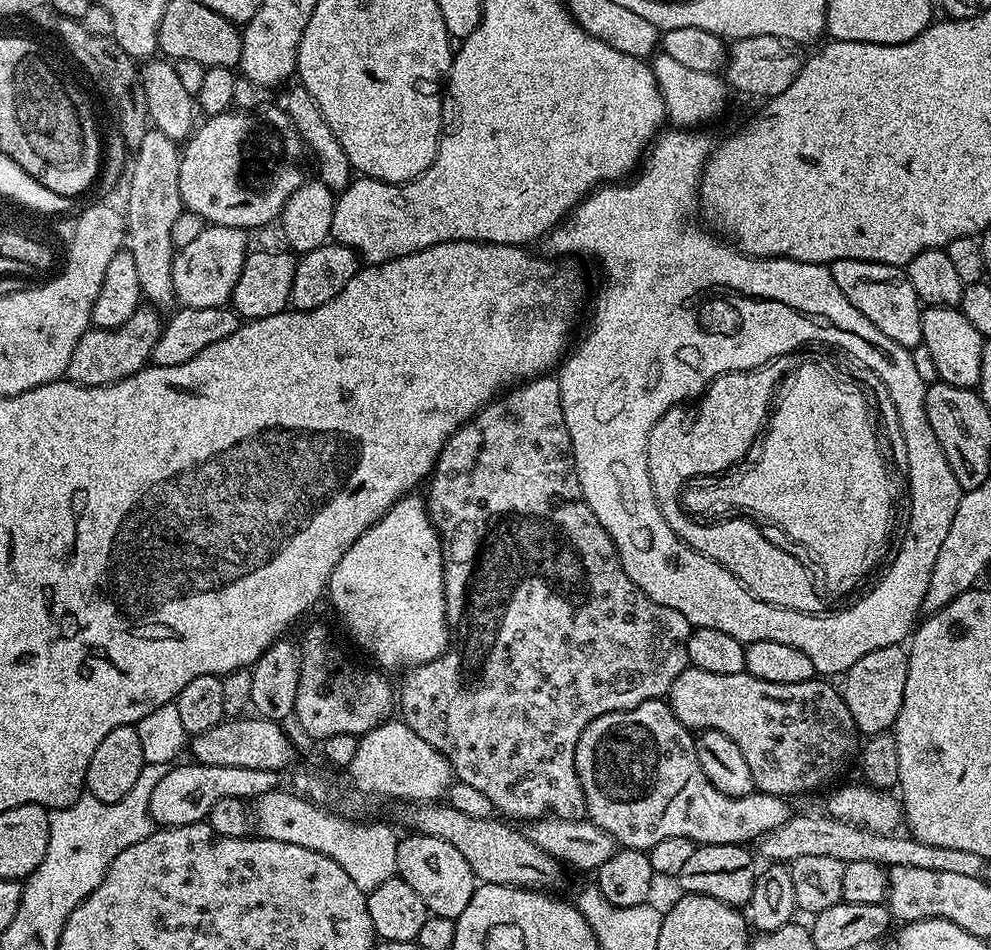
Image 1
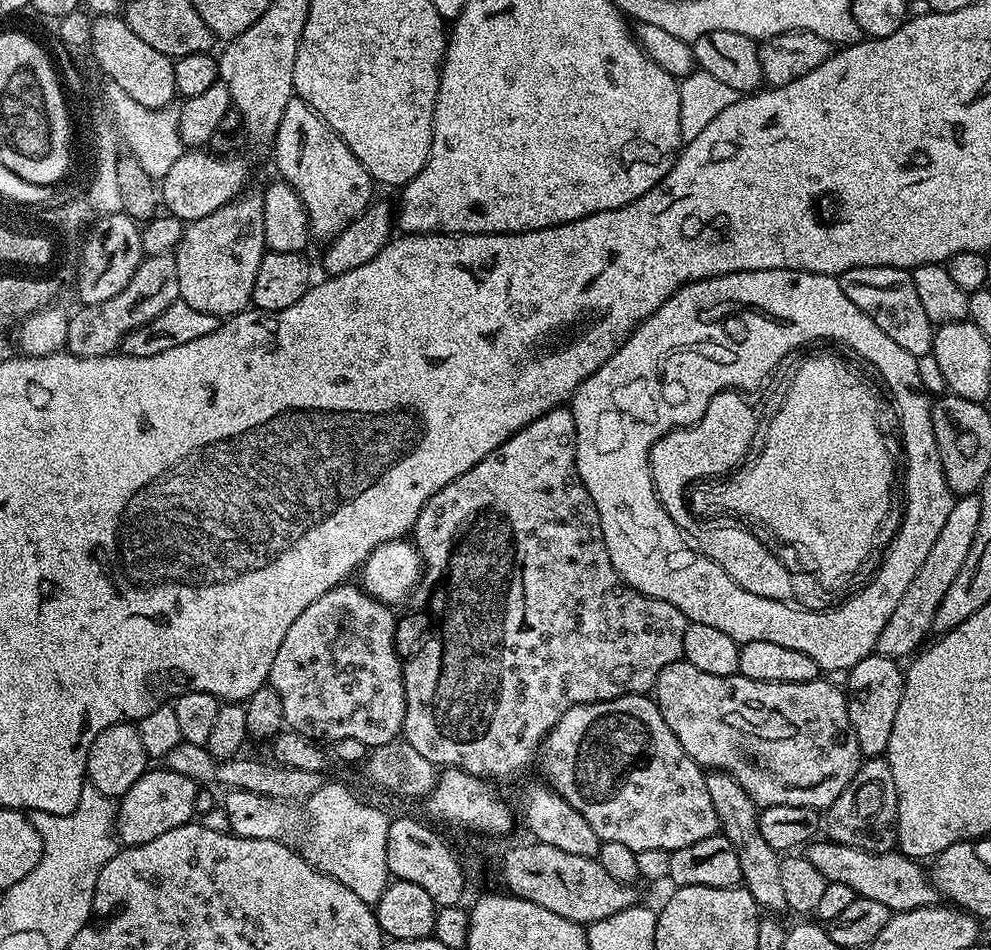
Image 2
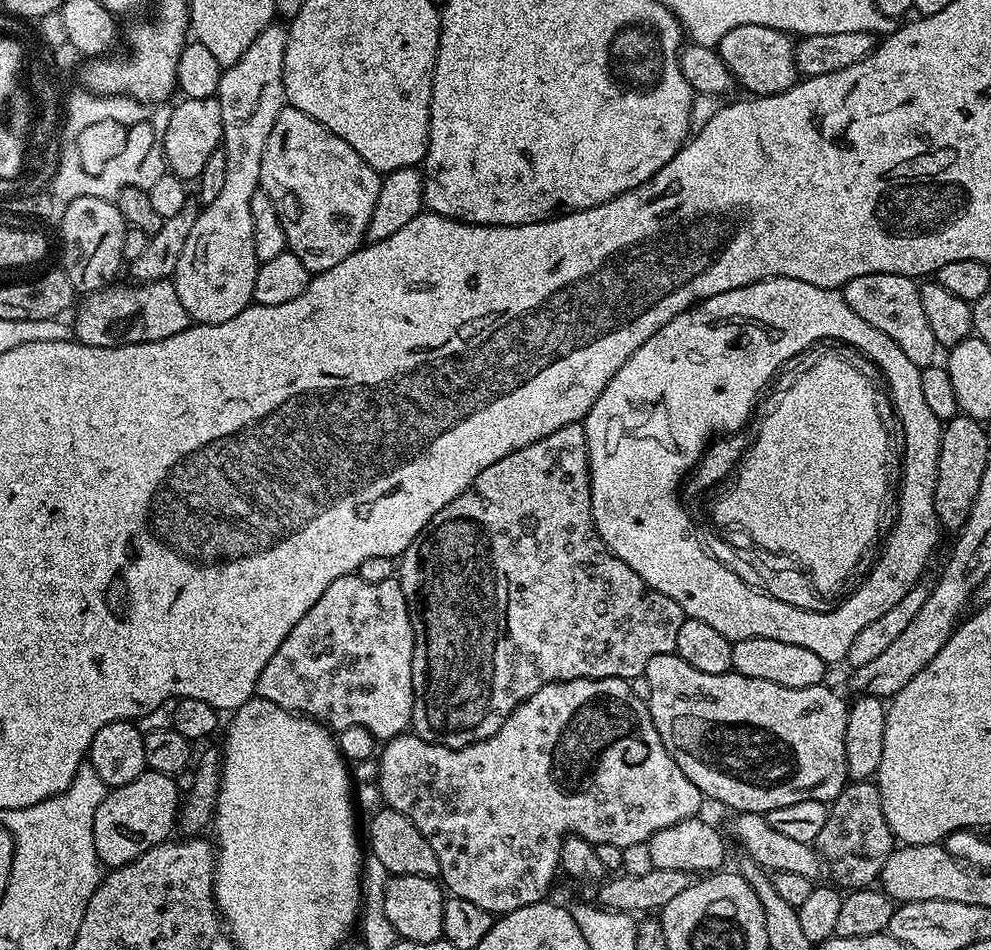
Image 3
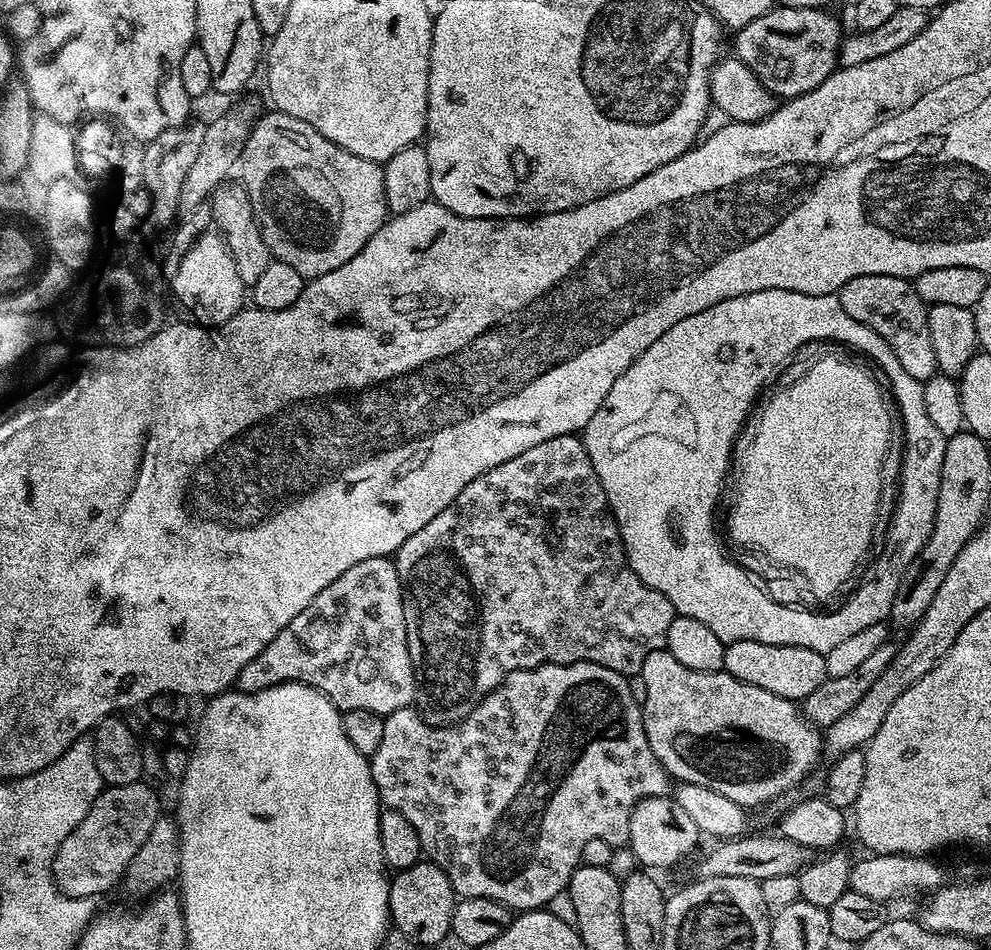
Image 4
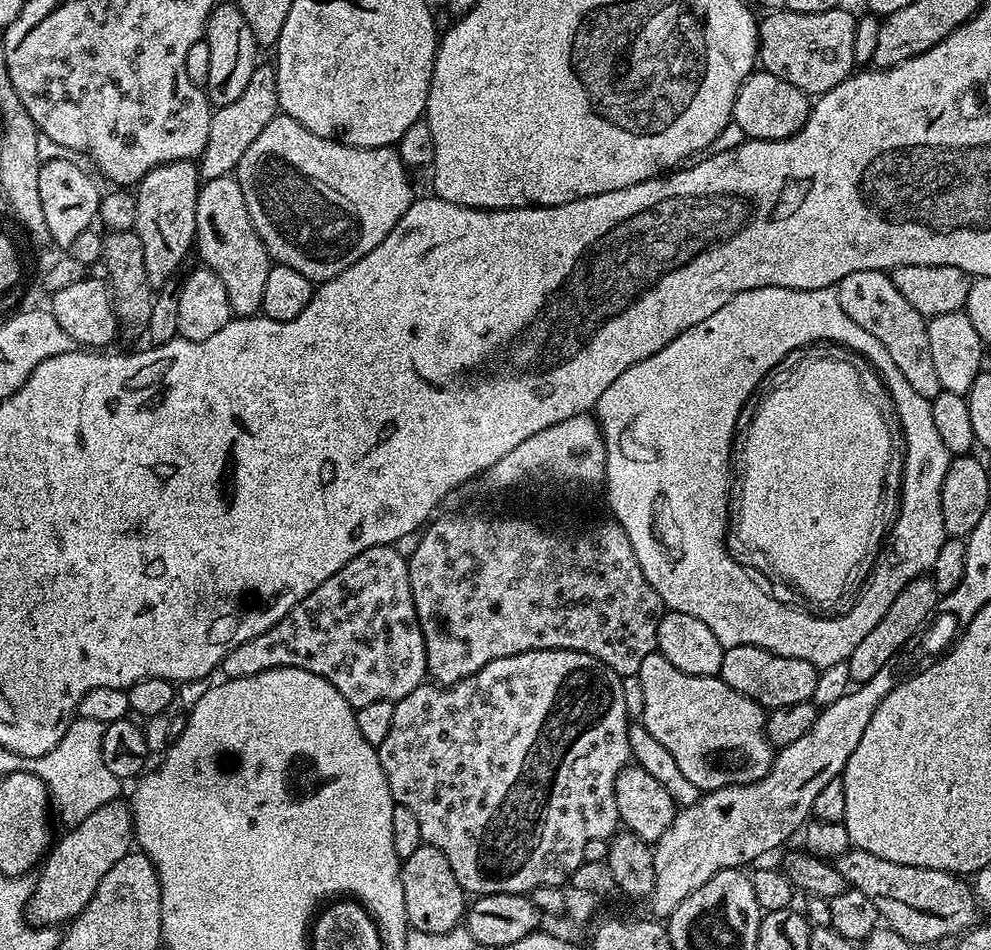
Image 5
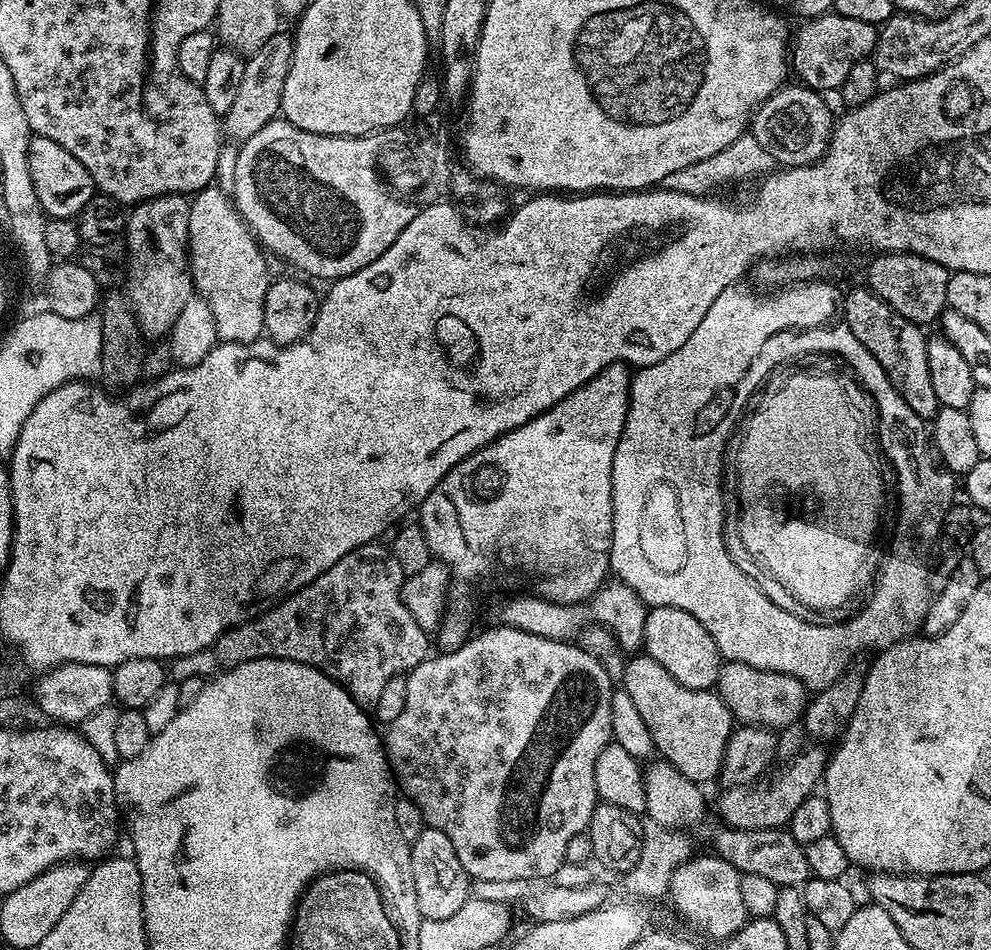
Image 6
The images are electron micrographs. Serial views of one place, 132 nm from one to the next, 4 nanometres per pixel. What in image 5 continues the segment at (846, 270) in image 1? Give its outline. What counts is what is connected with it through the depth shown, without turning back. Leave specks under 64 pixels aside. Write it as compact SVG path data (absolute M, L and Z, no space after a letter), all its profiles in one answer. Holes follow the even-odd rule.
M858 270L841 278L835 285L838 302L842 302L842 310L853 322L858 322L862 330L874 334L894 362L898 362L898 370L902 370L906 382L918 390L927 400L935 398L940 391L938 374L934 370L934 358L930 355L930 334L928 333L928 320L906 298L902 298L898 286L894 286L891 275L887 271Z

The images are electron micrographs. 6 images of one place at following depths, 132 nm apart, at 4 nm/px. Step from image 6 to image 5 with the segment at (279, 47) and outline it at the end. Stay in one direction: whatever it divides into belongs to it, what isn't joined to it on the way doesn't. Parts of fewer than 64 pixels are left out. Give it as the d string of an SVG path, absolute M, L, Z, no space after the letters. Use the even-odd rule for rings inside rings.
M257 63L250 82L242 95L224 108L216 108L210 122L210 138L206 138L206 150L198 157L201 181L231 176L242 162L242 154L250 150L250 142L270 126L270 122L280 112L278 102L278 78L276 69L271 63Z

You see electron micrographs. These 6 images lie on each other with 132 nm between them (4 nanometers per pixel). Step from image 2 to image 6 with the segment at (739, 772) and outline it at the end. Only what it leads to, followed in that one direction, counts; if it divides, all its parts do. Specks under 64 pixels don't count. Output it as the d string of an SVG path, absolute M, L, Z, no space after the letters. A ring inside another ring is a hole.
M632 654L627 659L622 686L626 694L630 694L634 707L642 713L655 751L686 774L686 778L697 782L715 781L724 757L724 741L730 738L734 727L733 714L726 702L722 702L719 692L682 686L674 674L662 670L662 666L658 666L658 662L646 654Z

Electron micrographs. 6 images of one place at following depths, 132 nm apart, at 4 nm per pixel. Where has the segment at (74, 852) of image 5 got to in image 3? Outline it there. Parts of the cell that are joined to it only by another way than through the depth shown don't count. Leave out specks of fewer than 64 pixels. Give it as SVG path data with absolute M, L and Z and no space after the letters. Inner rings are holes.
M145 770L134 782L130 782L121 788L113 788L105 796L102 806L94 814L94 846L105 869L120 868L124 864L134 862L146 850L150 850L155 844L163 844L173 835L178 824L181 793L176 788L176 781L166 773Z

